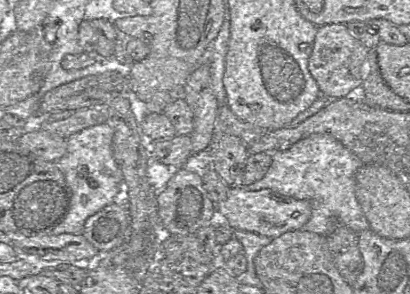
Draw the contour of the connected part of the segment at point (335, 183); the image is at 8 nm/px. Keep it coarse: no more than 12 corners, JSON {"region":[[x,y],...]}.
{"region":[[328,134],[268,153],[259,181],[309,201],[300,229],[328,236],[370,225],[355,195],[364,163]]}

